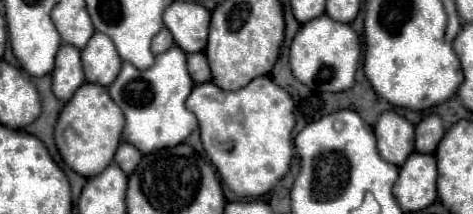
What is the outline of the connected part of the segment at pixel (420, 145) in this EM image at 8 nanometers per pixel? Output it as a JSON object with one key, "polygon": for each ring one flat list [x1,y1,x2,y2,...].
{"polygon":[[427,115,415,127,415,151,419,153,435,153,441,137,445,133,445,125,439,115]]}

